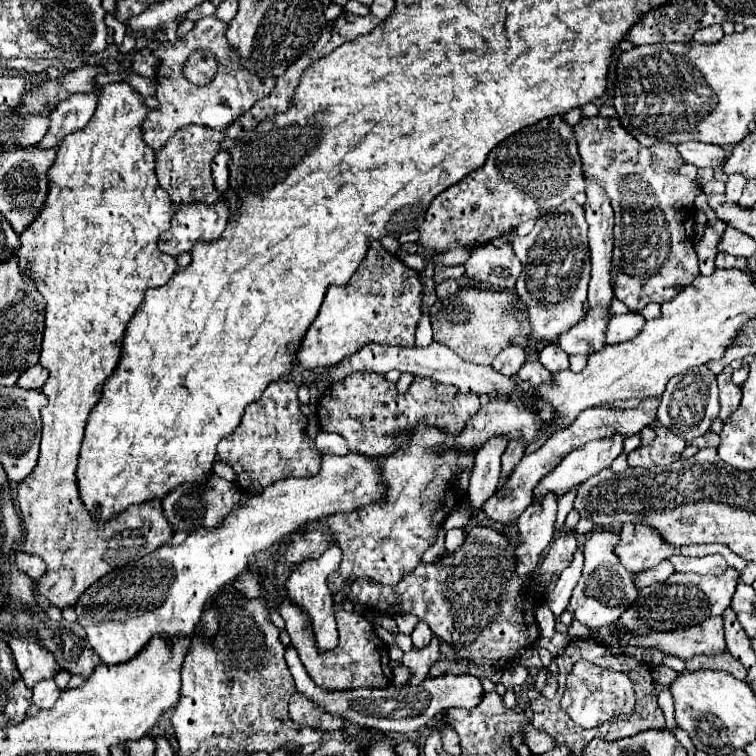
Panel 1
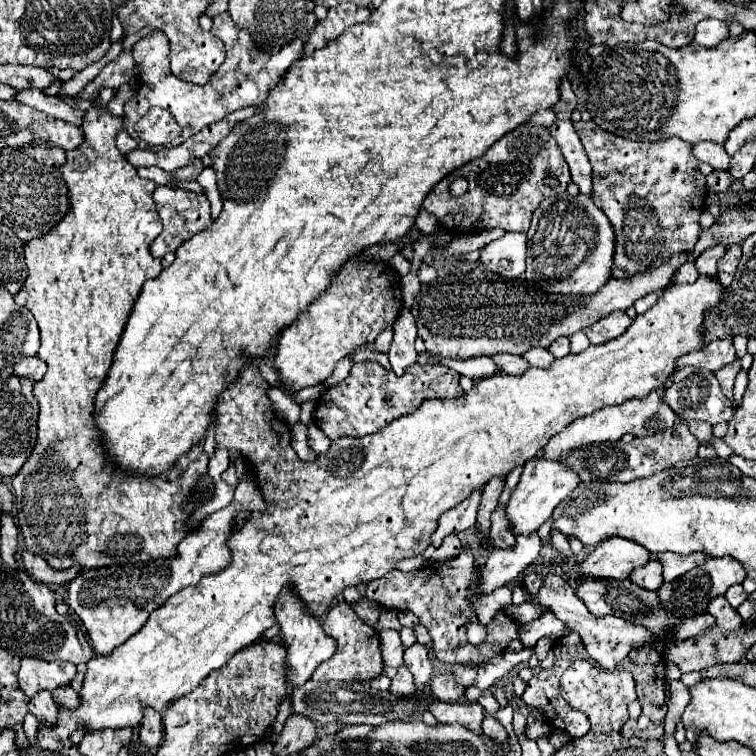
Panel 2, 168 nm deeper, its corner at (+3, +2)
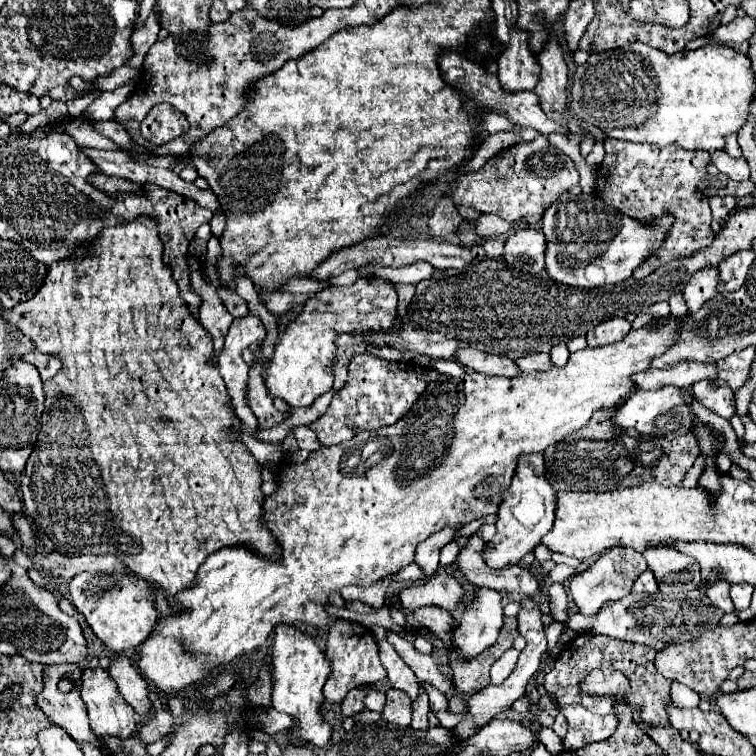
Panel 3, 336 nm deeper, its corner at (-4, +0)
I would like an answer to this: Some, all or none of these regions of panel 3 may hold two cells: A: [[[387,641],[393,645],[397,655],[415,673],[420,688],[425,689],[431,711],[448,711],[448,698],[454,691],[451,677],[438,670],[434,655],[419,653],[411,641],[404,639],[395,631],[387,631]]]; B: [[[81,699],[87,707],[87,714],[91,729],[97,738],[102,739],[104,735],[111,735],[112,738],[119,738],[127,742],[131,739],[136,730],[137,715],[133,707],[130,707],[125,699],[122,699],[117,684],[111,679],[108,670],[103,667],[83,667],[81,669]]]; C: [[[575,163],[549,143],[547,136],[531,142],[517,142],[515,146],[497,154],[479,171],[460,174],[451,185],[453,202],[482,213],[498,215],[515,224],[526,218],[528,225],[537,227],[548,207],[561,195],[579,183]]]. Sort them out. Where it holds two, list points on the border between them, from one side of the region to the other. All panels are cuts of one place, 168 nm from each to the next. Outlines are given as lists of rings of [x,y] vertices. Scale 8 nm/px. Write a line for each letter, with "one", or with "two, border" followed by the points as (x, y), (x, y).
A: two, border (420, 682), (430, 682), (448, 695)
B: one
C: one

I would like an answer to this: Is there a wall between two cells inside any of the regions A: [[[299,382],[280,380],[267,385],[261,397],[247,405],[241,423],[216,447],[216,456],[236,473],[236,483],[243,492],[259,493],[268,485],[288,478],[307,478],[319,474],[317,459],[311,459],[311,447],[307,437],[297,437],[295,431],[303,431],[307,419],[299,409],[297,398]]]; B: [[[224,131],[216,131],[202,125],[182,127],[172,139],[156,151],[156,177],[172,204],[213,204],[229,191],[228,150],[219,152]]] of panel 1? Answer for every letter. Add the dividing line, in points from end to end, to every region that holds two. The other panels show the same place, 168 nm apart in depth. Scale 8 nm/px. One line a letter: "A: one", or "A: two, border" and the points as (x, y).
A: one
B: two, border (218, 151), (210, 162), (210, 170), (212, 183), (222, 195)

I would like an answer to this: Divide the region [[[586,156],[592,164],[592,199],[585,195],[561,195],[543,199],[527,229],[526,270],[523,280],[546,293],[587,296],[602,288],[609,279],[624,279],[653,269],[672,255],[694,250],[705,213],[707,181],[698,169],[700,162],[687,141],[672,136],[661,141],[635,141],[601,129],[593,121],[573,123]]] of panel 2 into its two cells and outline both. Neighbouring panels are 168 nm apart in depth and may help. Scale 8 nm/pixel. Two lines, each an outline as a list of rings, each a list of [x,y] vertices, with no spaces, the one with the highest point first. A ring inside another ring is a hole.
[[[593,120],[573,126],[592,164],[592,202],[602,209],[614,230],[611,278],[631,277],[662,265],[674,254],[693,251],[708,192],[691,144],[675,136],[656,142],[630,140],[601,129]]]
[[[561,195],[543,199],[527,229],[526,270],[523,280],[546,293],[587,296],[602,288],[613,268],[615,235],[612,224],[592,199],[585,195]]]

